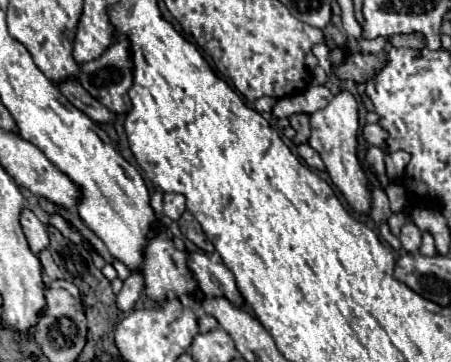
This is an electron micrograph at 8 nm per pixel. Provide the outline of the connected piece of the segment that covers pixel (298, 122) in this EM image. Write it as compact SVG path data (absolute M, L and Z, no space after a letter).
M303 114L303 116L291 116L291 126L297 130L297 136L293 138L293 142L295 144L301 144L301 142L307 142L307 138L309 138L309 120L307 120L307 116Z

